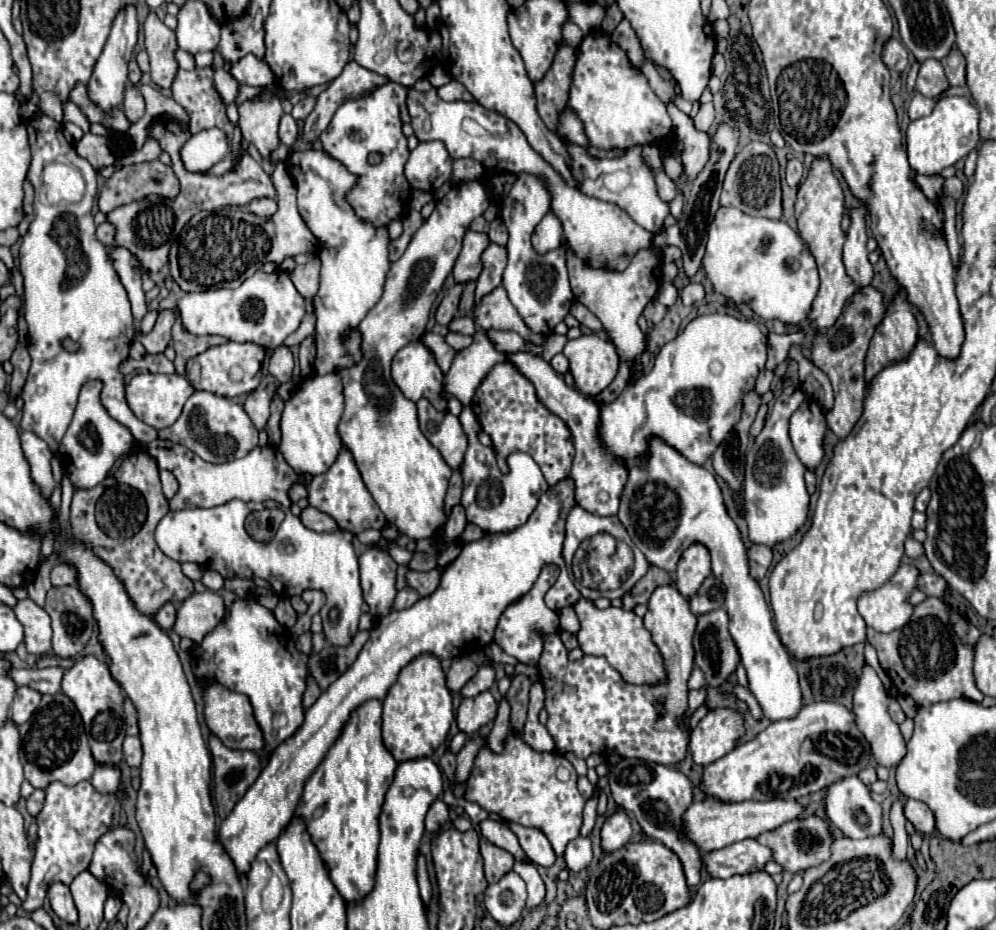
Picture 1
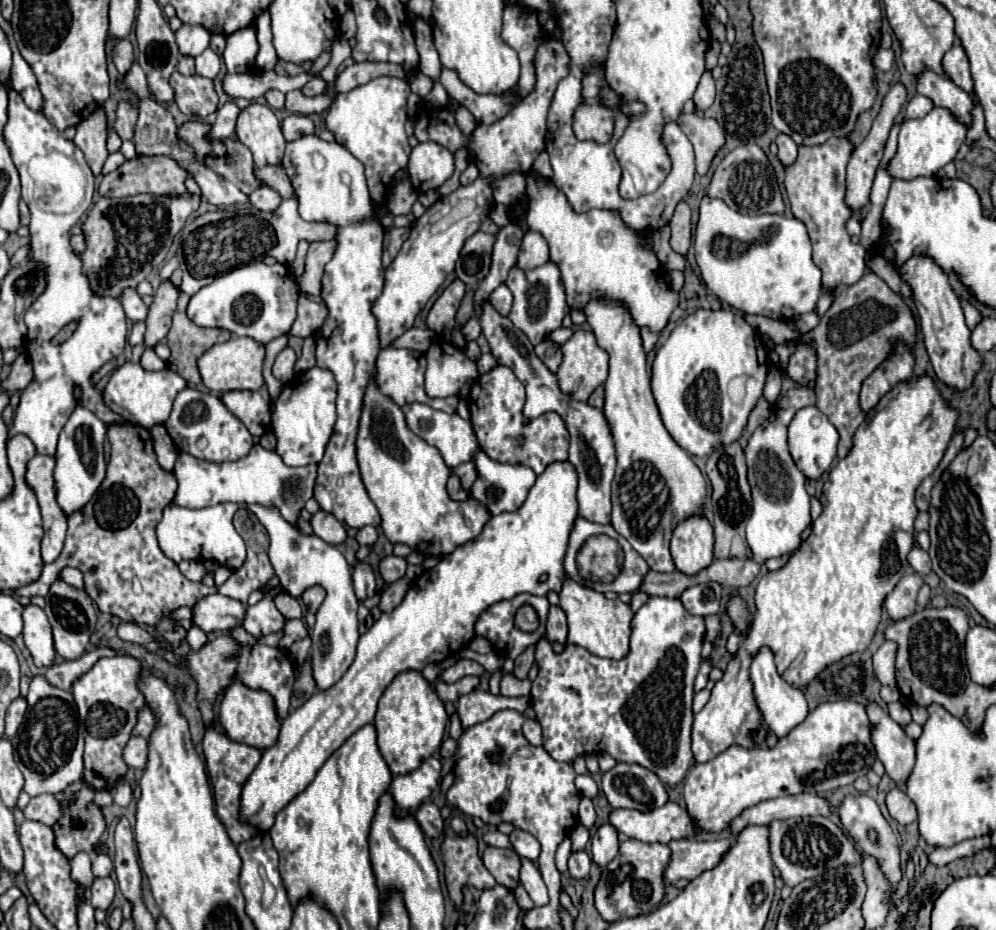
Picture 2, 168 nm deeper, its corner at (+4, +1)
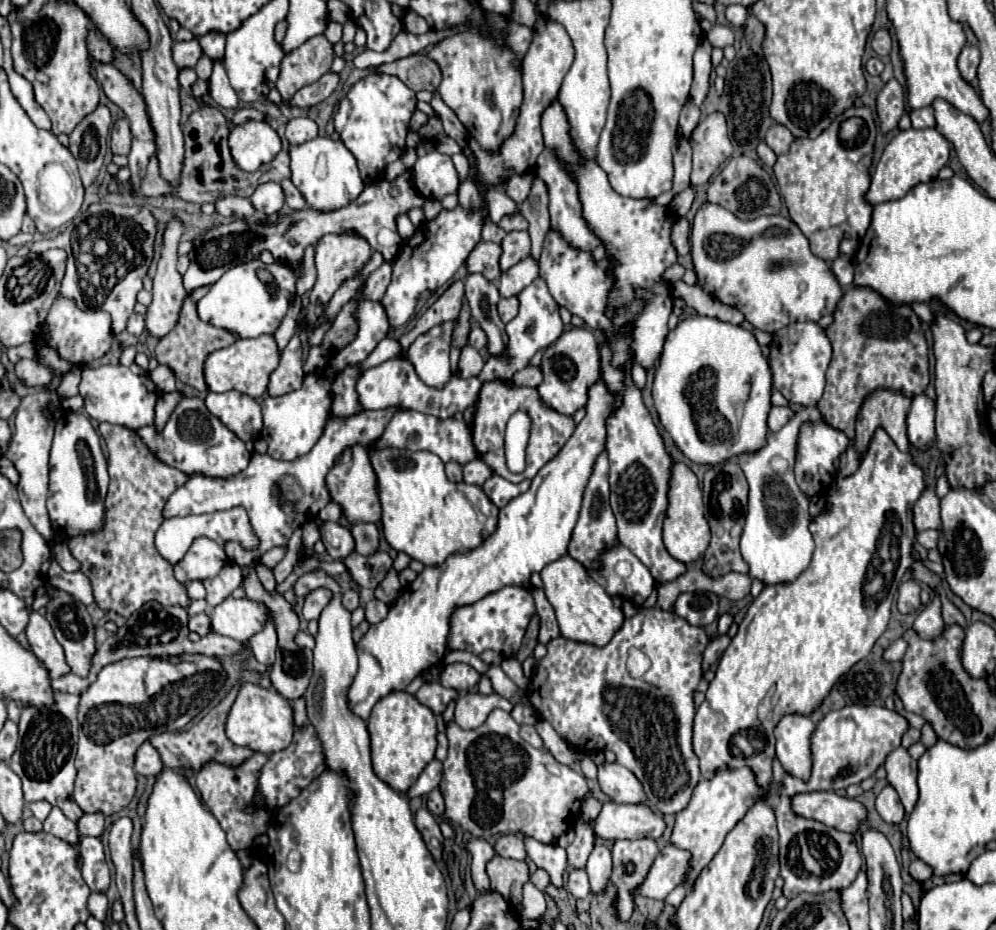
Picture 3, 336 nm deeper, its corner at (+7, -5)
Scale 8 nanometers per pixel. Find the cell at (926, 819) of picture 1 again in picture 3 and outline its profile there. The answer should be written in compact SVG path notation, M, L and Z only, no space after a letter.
M885 786L881 790L881 794L875 800L875 806L877 806L879 816L887 824L899 824L905 818L905 808L903 808L903 804L901 804L901 800L899 800L899 796L897 796L893 786Z

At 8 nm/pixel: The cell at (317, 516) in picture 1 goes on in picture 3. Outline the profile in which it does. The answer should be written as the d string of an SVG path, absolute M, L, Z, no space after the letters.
M323 522L319 532L321 532L321 540L323 540L323 544L325 544L325 548L327 548L331 558L343 560L355 550L355 542L353 542L351 530L345 528L343 524Z

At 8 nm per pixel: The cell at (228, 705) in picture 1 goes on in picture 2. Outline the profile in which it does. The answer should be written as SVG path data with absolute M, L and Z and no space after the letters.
M234 680L230 684L230 688L226 690L224 700L220 704L220 710L218 710L218 718L220 718L220 724L226 730L226 736L234 742L242 742L242 744L266 750L266 748L274 746L276 740L278 740L280 720L278 720L278 714L276 714L274 698L264 690L246 688L240 680Z

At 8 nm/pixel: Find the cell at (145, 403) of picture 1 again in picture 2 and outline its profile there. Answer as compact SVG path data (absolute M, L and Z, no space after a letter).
M126 362L110 374L108 384L102 392L102 398L104 398L104 404L112 412L120 414L126 422L140 424L144 428L152 428L154 424L164 424L168 420L170 410L172 410L172 402L182 388L186 388L186 380L172 370L148 372L140 364Z

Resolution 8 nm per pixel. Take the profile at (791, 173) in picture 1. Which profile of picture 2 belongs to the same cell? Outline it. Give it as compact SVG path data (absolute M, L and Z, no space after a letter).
M778 134L776 136L776 144L778 144L778 158L784 166L792 164L796 160L798 154L798 146L794 144L794 140L790 140L790 136L786 134Z

